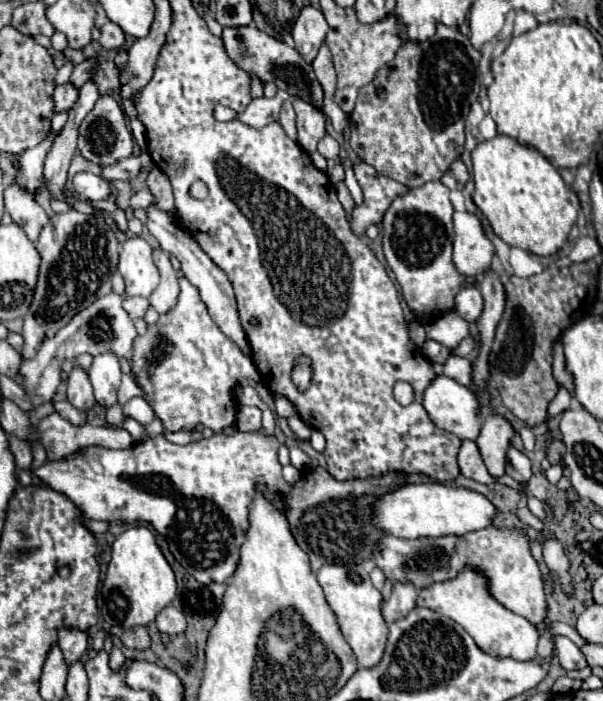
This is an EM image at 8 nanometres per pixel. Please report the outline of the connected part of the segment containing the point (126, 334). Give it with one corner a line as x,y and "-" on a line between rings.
114,291
96,299
90,307
86,307
78,315
74,315
60,331
56,331
54,337
46,339
34,359
22,361
18,373
24,377
24,391
32,399
32,403
36,403
36,407
50,401
52,395
56,393
56,387
60,385
62,361
74,361
82,353
90,353
92,357
96,357
96,355
108,353
108,351
116,353
118,357
128,359
128,355
132,351
132,343
138,333
136,333
134,321
130,319
128,311
122,307
122,299
124,297

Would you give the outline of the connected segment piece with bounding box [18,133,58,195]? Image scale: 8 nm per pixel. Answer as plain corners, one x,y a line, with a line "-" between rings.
48,133
46,139
42,143
38,143
36,147
24,151
20,155
20,175
24,179
24,185
28,191
32,191
36,195
38,187
42,185
42,167
44,167
44,157
48,153
48,149
52,147
54,139
58,137
58,133

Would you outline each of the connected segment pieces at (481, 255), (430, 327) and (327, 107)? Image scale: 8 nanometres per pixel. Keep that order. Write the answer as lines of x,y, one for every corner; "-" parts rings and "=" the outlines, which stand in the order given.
454,211
454,263
462,275
476,277
490,269
494,245
486,237
482,221
468,211
=
456,311
444,313
442,317
434,319
432,323
426,323
424,329
426,329
428,339
442,343
450,351
454,351
460,345
460,341
464,337
468,337
468,333
470,333
468,323
464,319
460,319
460,315
=
324,101
324,111
326,111
326,115
330,117
330,121
332,121
332,125
334,125
334,129
338,131
338,133
342,133
342,129
348,125
348,115
334,103
334,101

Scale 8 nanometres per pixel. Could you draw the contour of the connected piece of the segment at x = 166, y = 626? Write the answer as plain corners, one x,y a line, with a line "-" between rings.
168,605
160,611
160,615
156,617
156,625
158,625
160,633
166,633
166,635
180,635
186,631
184,615
180,611
176,611
172,605

